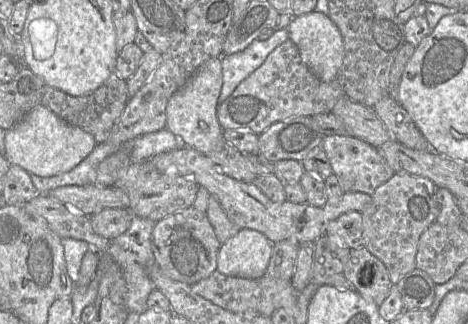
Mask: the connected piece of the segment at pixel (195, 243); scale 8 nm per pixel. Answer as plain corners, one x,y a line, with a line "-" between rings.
190,206
155,222
152,251
156,264
169,278
186,284
197,283
217,270
218,241
206,212

